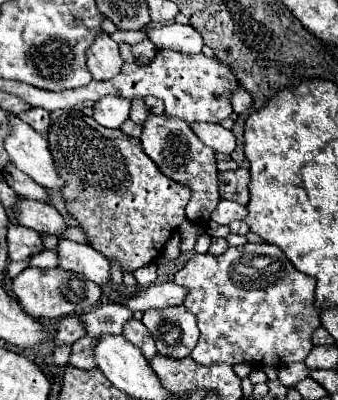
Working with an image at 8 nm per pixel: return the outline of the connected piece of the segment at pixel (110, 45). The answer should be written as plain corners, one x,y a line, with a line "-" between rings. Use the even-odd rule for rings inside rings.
102,33
96,37
92,47
88,49
88,69
96,81
106,81
118,75
122,69
122,57
118,51
118,43

